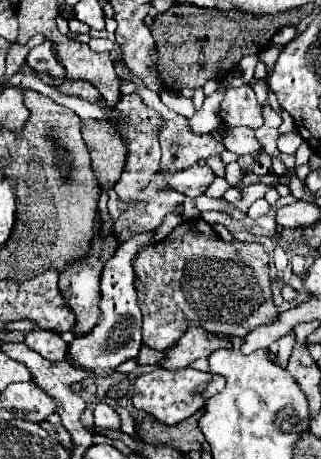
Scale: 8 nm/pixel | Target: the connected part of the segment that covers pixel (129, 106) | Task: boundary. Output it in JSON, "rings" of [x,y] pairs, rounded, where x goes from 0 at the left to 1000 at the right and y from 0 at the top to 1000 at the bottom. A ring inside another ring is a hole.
{"rings":[[[427,203],[383,207],[383,216],[358,233],[346,233],[346,237],[377,251],[364,259],[346,259],[346,268],[358,268],[371,294],[383,294],[396,303],[396,351],[389,351],[389,368],[383,368],[371,394],[358,399],[352,412],[358,412],[358,420],[377,434],[396,434],[396,429],[421,429],[470,394],[470,386],[495,373],[495,351],[502,351],[495,285],[514,272],[514,259],[489,242],[464,237],[439,220],[439,211]]]}

